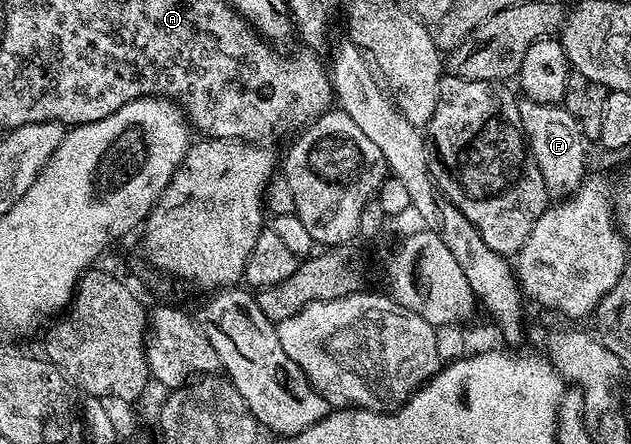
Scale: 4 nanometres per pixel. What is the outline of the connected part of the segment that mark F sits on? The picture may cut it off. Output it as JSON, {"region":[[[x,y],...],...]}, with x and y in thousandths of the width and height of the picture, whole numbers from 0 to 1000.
{"region":[[[842,216],[824,230],[824,268],[830,282],[830,302],[837,309],[837,336],[853,369],[853,387],[859,387],[859,405],[868,426],[870,448],[902,446],[919,426],[933,390],[932,347],[926,340],[929,304],[919,270],[891,234],[853,230]]]}

